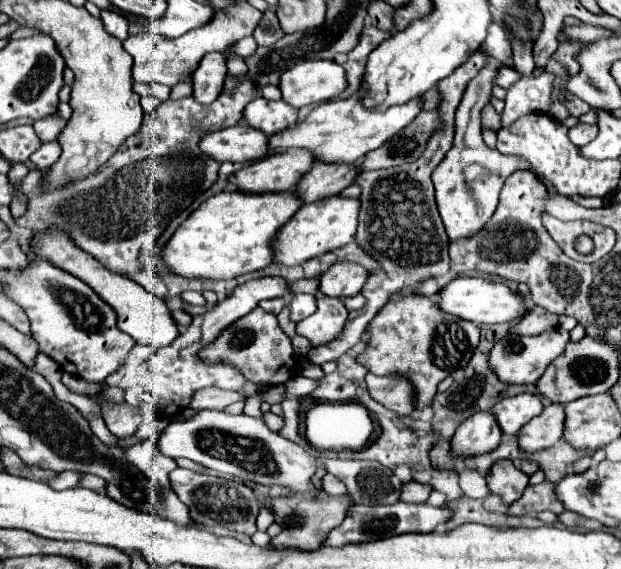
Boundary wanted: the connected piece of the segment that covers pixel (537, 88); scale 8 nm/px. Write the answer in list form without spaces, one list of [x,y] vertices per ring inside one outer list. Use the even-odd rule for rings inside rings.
[[[521,77],[509,91],[505,99],[505,109],[501,113],[501,127],[515,123],[521,115],[527,113],[545,113],[547,107],[543,103],[545,79],[541,77]]]

